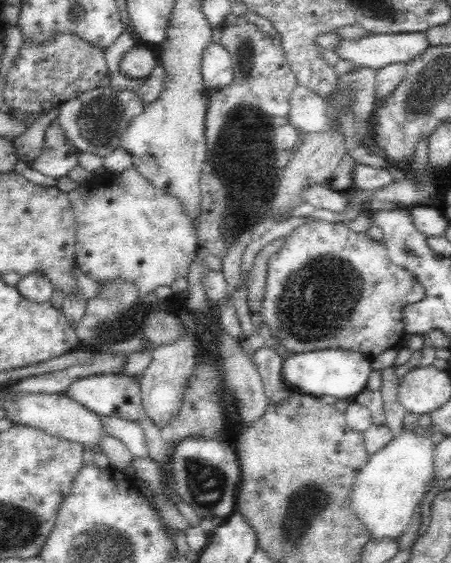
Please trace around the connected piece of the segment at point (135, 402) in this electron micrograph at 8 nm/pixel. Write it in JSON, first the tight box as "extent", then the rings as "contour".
{"extent":[64,374,143,421],"contour":[[[98,374],[81,377],[74,380],[64,393],[98,415],[114,415],[136,421],[143,413],[141,386],[136,379],[130,376],[122,374]]]}

